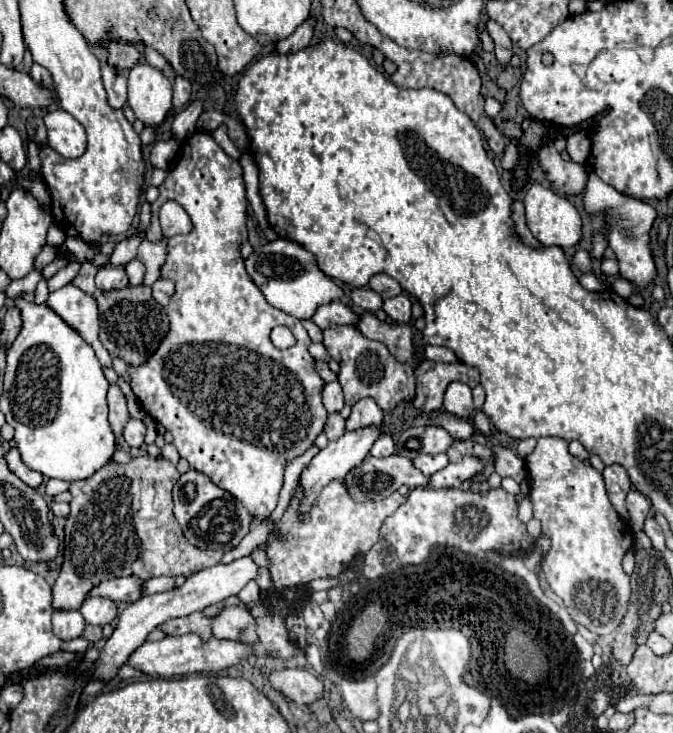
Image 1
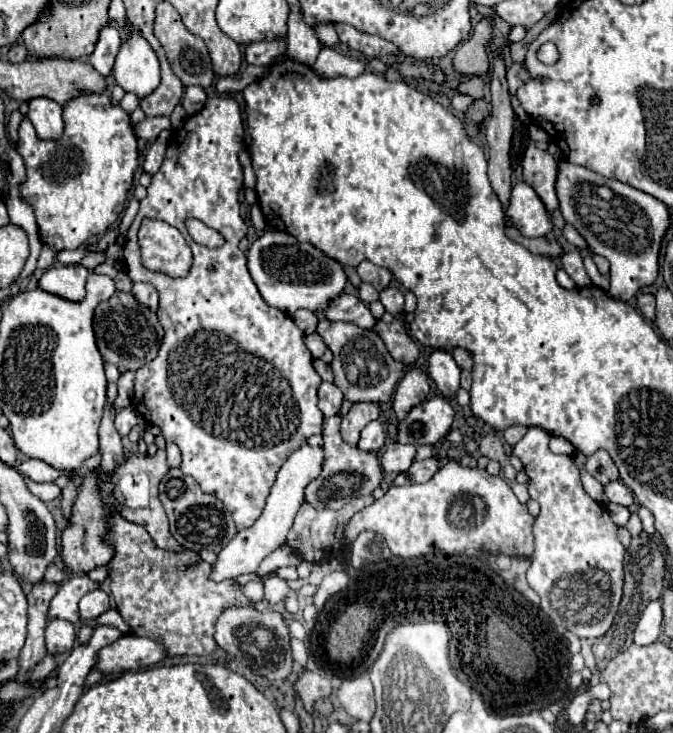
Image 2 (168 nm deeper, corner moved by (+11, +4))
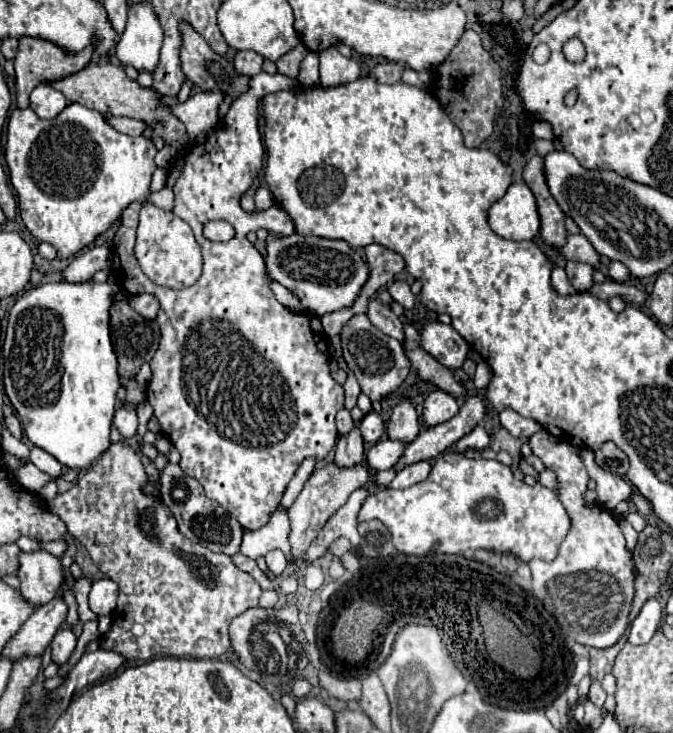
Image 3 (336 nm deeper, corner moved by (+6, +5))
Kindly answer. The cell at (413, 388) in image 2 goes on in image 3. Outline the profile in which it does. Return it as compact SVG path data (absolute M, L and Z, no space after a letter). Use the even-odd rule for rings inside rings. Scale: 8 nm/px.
M410 400L396 404L386 424L388 438L398 440L402 444L410 444L418 436L418 432L420 432L418 414L416 414L416 408L410 404Z

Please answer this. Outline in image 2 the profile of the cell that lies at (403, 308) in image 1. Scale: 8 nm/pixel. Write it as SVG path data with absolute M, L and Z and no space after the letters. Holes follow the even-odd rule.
M387 287L385 291L381 291L379 295L379 301L383 303L385 311L391 313L391 315L401 315L403 313L403 293L395 287Z

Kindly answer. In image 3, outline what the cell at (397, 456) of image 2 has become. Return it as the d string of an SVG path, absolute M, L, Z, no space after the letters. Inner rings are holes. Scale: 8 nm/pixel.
M382 438L374 446L368 448L366 464L372 470L388 470L394 466L394 462L398 462L398 458L402 456L402 450L404 450L404 446L400 442Z

